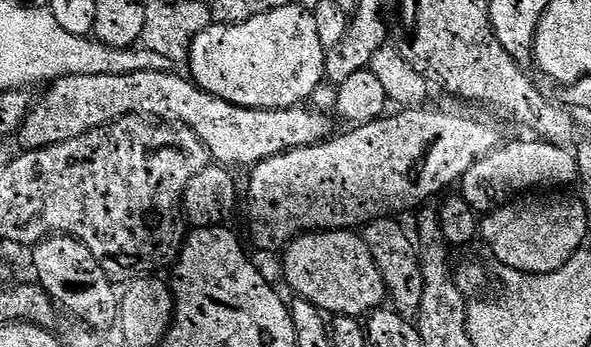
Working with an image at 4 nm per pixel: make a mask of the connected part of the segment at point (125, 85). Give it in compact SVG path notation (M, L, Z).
M131 72L130 74L118 74L117 76L114 74L106 74L105 76L65 76L64 79L55 81L55 83L49 87L52 89L50 89L37 104L35 101L35 103L29 107L24 122L19 128L18 139L20 138L21 142L24 143L23 147L28 150L33 148L46 148L50 144L61 144L67 140L85 136L86 133L93 132L95 128L103 128L111 124L113 120L121 120L124 116L142 116L145 118L155 118L160 122L171 122L173 125L183 126L190 130L194 130L194 134L198 134L200 141L208 147L209 157L220 166L233 166L232 164L248 164L247 166L255 166L262 163L266 158L277 156L283 152L289 152L292 148L309 148L311 144L318 144L329 139L329 117L323 112L315 111L308 106L297 106L294 108L243 108L237 104L226 102L217 96L211 96L208 92L203 92L198 85L192 83L187 75L180 75L181 74L177 74L176 72Z

